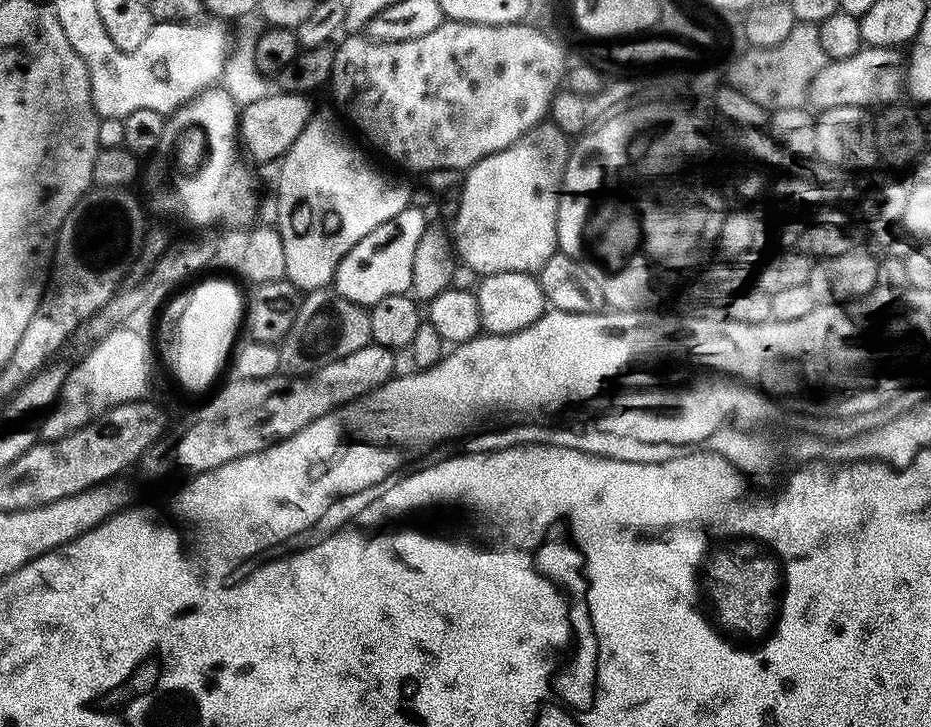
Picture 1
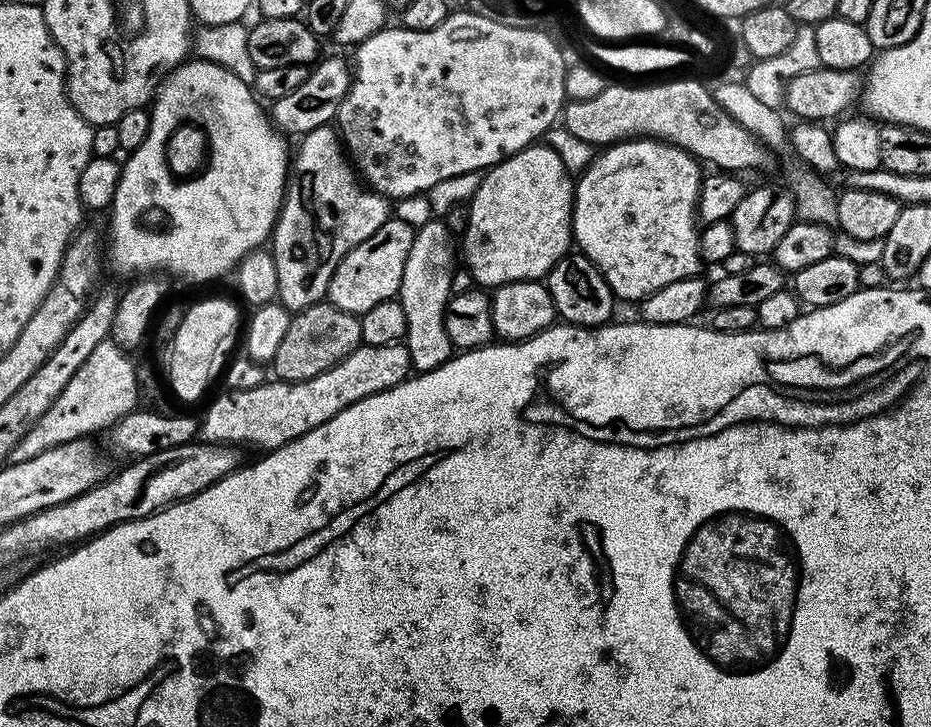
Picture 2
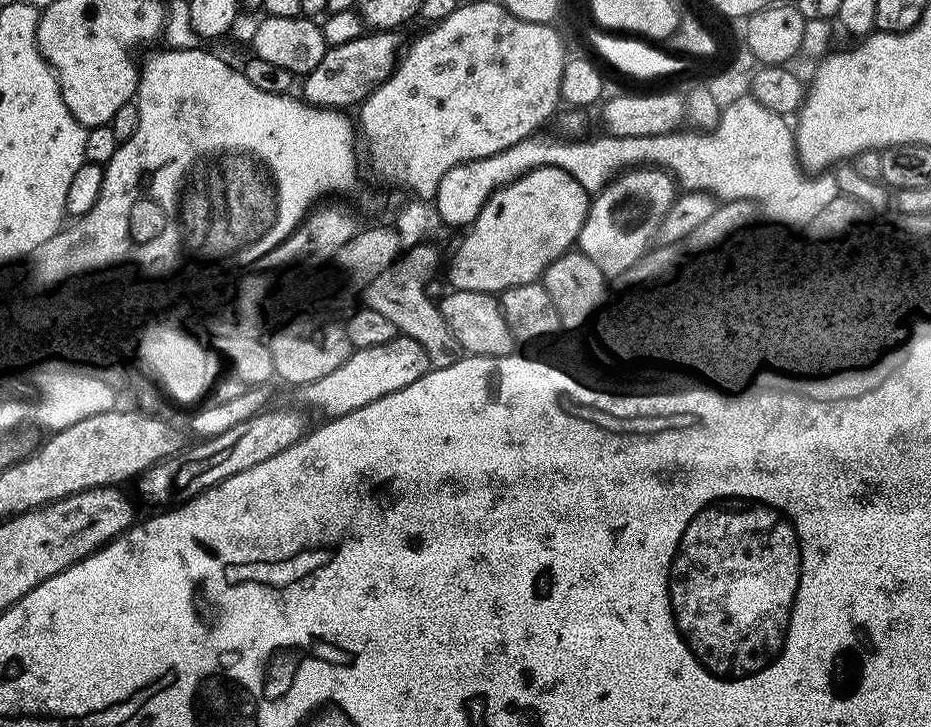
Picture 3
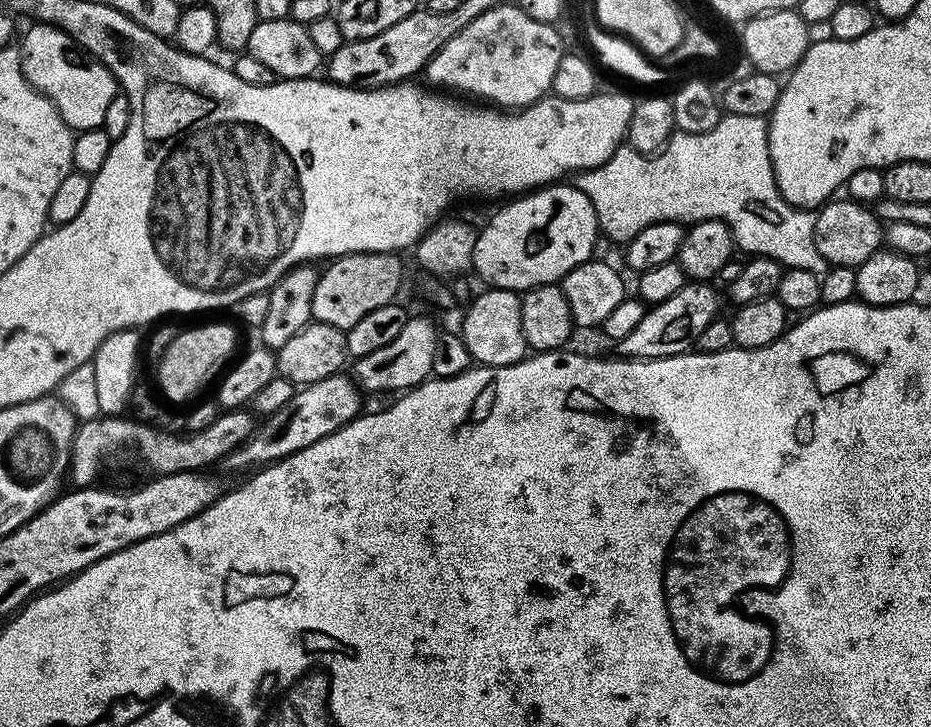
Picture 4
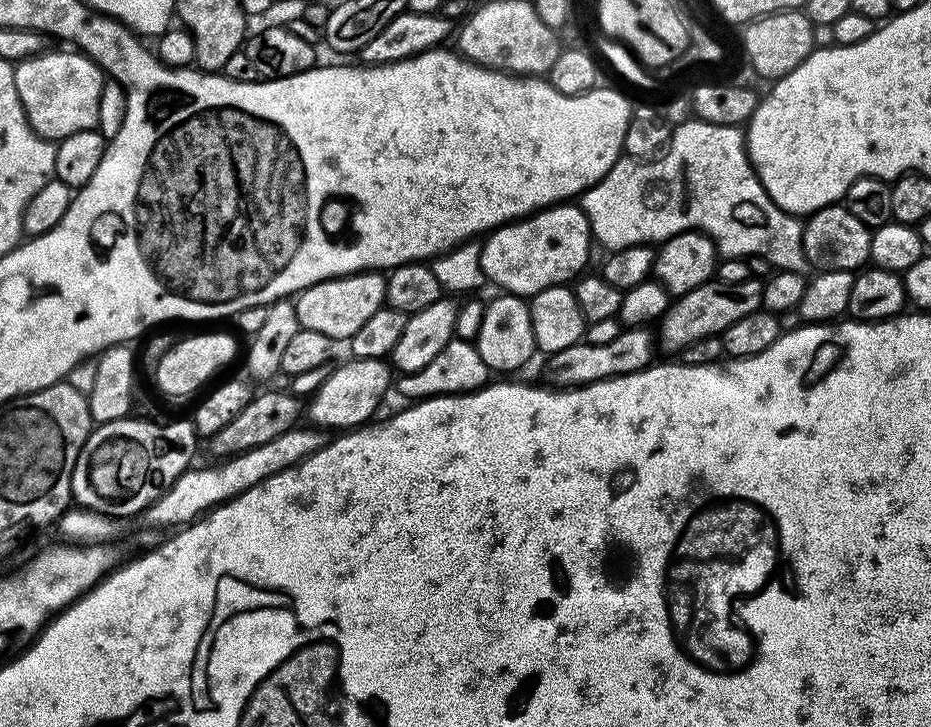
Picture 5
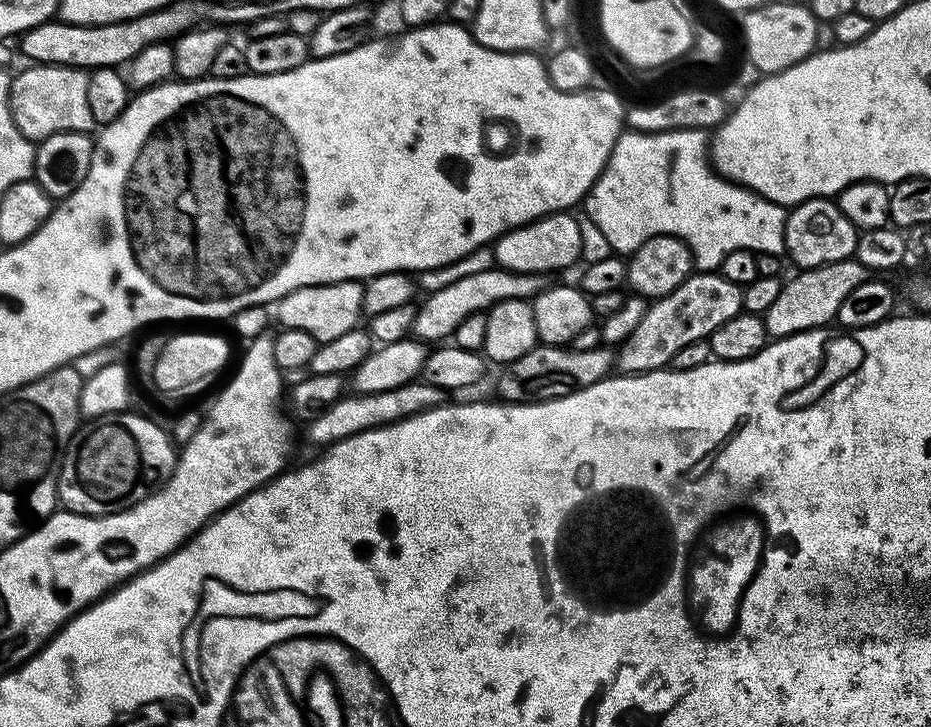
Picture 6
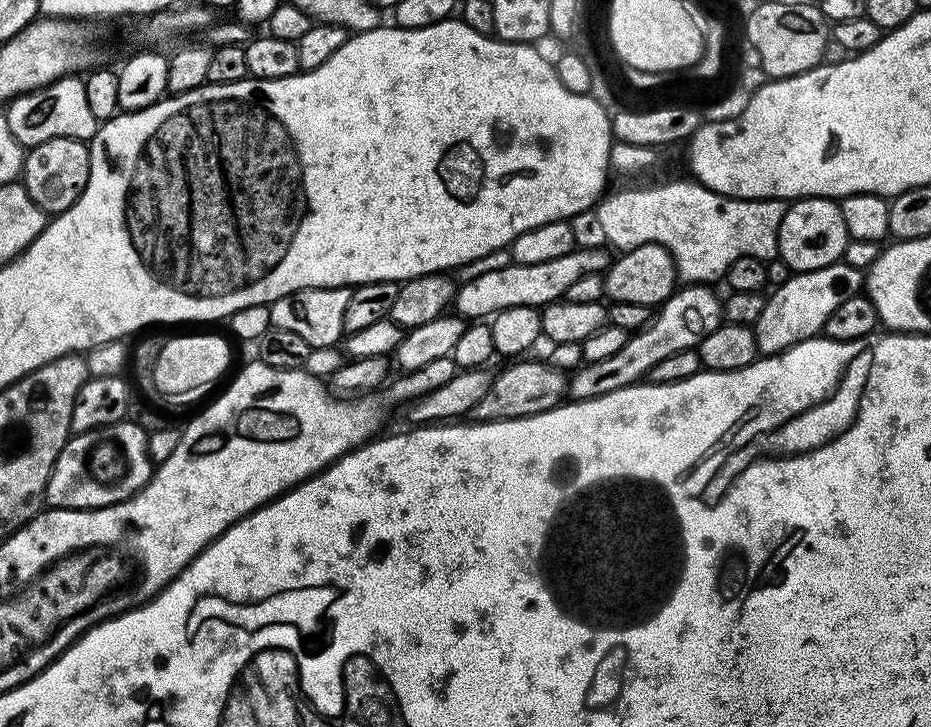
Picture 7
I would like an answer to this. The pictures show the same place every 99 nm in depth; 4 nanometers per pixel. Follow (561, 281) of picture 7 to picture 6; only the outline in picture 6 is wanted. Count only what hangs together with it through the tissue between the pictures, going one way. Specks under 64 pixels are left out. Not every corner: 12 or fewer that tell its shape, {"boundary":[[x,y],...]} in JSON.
{"boundary":[[493,266],[423,298],[411,335],[444,342],[475,312],[528,300],[541,277]]}

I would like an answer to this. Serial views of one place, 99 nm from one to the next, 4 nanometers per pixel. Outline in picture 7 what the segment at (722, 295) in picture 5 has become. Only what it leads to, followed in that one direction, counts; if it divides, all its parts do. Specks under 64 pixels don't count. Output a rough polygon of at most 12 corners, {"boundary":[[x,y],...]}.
{"boundary":[[707,283],[677,287],[618,354],[568,376],[573,401],[647,377],[724,320]]}

